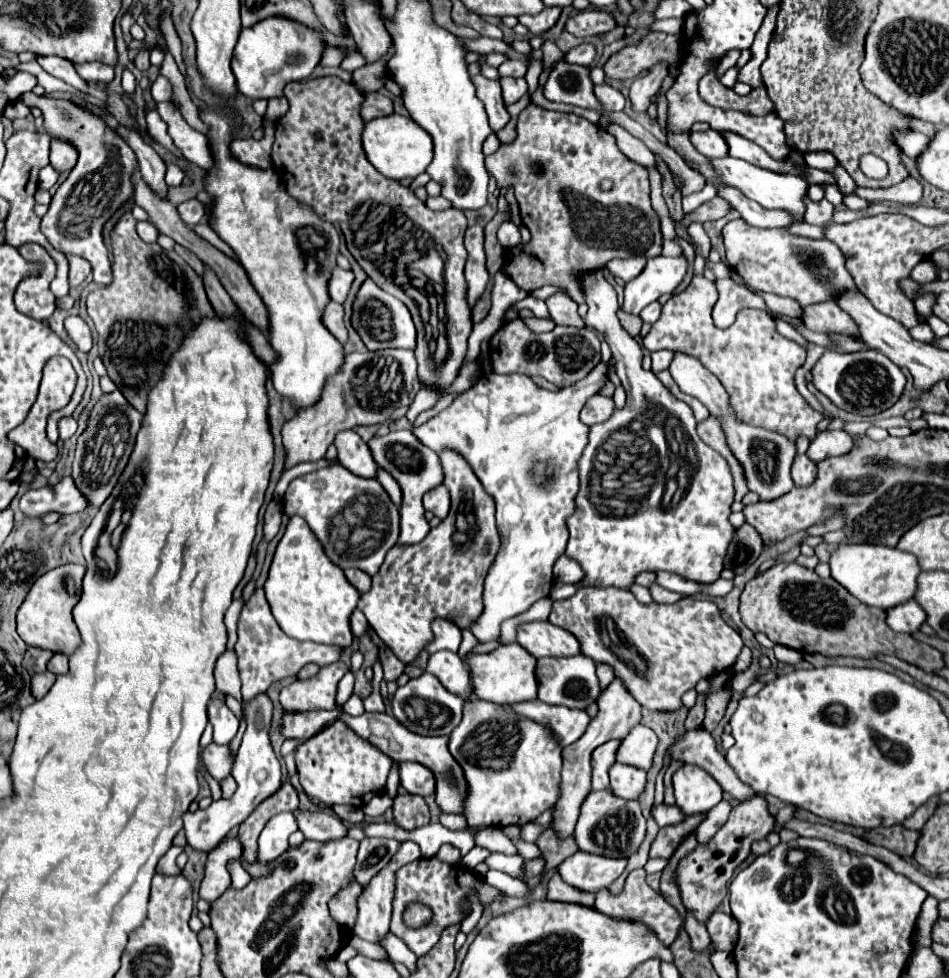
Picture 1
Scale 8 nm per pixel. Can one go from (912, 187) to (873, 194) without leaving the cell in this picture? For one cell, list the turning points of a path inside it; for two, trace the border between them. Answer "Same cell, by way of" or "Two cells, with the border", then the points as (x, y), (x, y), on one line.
Same cell, by way of (892, 195)

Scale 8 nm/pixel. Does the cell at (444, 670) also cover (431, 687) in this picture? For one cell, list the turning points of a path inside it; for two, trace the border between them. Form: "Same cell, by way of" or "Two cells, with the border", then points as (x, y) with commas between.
Two cells, with the border (425, 672), (435, 675), (446, 689), (449, 689), (452, 693), (466, 701)

